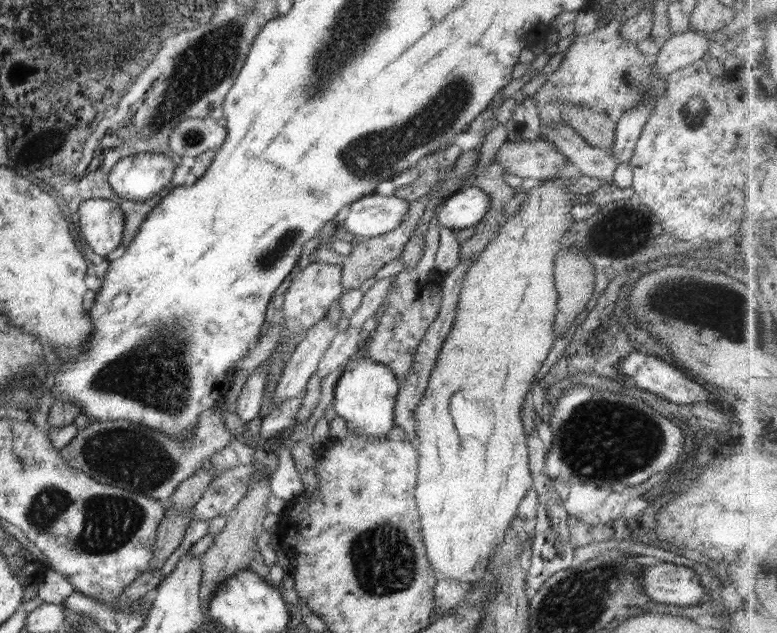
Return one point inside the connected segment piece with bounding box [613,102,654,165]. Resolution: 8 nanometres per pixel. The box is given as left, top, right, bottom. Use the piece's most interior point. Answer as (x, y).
(629, 129)

